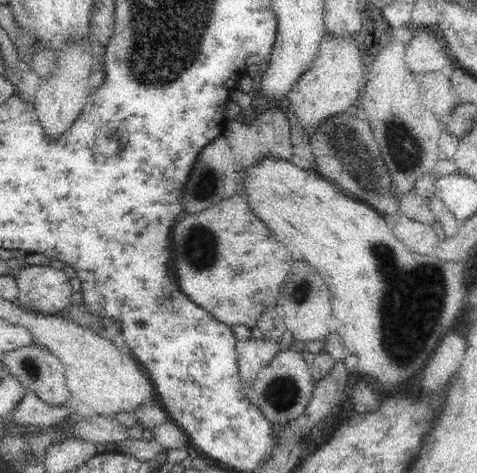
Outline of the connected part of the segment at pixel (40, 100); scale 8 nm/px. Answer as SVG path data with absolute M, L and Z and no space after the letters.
M91 36L85 37L77 48L71 48L71 46L73 43L69 43L67 49L56 54L58 57L56 71L49 80L41 82L35 97L34 107L37 120L41 122L43 130L49 134L49 138L59 138L61 134L65 134L71 128L71 124L81 116L81 112L89 100L89 92L93 92L89 85L91 65L93 64L93 54L90 48Z

